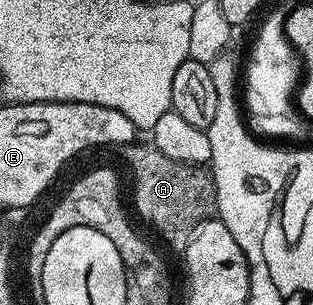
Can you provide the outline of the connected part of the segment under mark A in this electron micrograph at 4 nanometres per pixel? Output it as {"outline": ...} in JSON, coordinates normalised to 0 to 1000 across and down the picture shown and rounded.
{"outline":[[[435,462],[390,485],[393,521],[419,557],[419,613],[431,623],[431,692],[572,830],[594,826],[617,764],[642,725],[677,715],[687,689],[687,597],[671,557],[629,534],[553,528],[479,466]]]}

